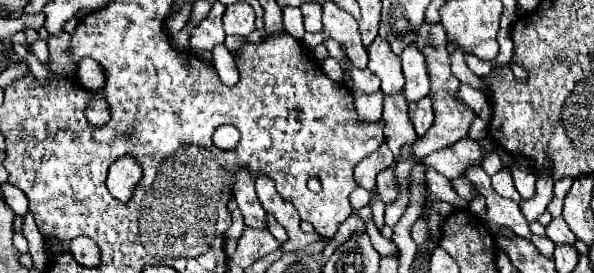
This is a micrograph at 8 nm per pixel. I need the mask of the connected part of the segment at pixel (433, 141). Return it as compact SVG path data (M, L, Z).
M422 22L422 26L418 28L414 44L426 58L426 68L428 68L428 74L430 74L430 100L432 100L432 108L434 108L434 124L432 124L432 128L422 138L418 138L414 142L414 156L418 160L422 160L422 158L430 156L432 152L436 152L440 148L446 148L446 146L458 142L460 138L464 138L468 128L470 128L470 120L474 118L474 112L470 108L466 108L454 96L458 86L460 86L460 82L450 72L450 58L448 58L448 52L446 52L448 38L446 38L446 30L442 28L442 24L440 22L436 22L436 24Z

